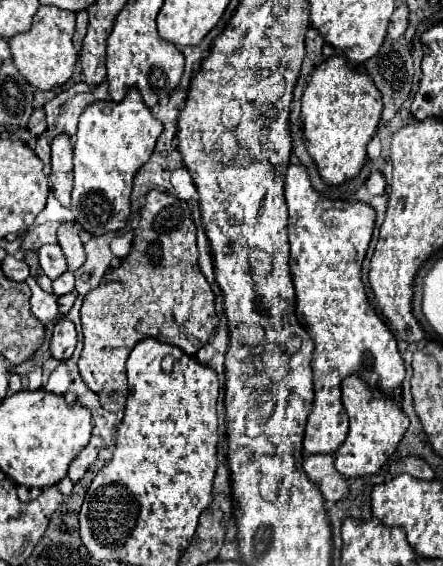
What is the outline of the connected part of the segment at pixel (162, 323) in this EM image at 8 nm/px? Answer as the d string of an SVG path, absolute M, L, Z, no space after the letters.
M157 189L147 193L131 253L121 261L119 269L111 269L101 281L101 285L83 299L81 321L83 321L85 341L79 357L79 373L85 385L101 397L99 399L101 407L111 413L125 409L125 401L127 401L125 361L131 349L139 341L153 337L157 341L181 347L191 357L195 357L195 353L209 341L209 337L213 335L219 323L215 313L215 295L197 265L195 225L191 221L191 213L187 205L181 199Z

